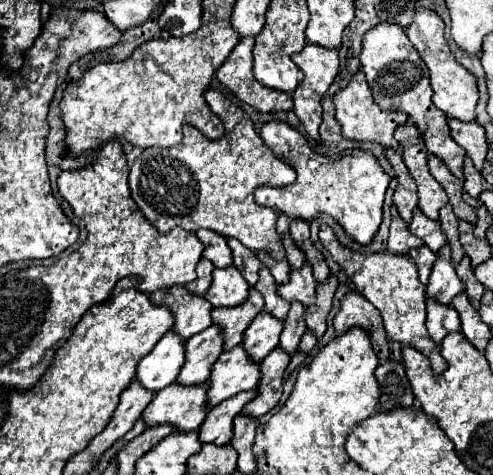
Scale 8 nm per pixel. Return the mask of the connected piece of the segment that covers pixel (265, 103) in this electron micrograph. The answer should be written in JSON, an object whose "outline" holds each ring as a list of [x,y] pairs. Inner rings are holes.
{"outline":[[[247,37],[237,43],[237,47],[229,53],[225,63],[219,67],[217,77],[219,81],[231,89],[241,101],[249,103],[261,113],[273,113],[273,111],[289,111],[293,109],[293,99],[289,93],[275,91],[269,87],[263,87],[253,77],[253,61],[251,61],[251,49],[255,39]]]}

